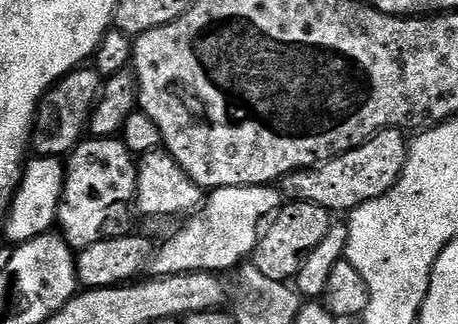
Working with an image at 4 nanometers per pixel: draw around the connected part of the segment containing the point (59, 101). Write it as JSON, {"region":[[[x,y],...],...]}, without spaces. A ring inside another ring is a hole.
{"region":[[[78,68],[72,70],[50,86],[37,106],[37,116],[33,119],[31,150],[42,158],[61,158],[77,147],[86,137],[89,119],[93,117],[93,106],[101,96],[103,79],[96,69]]]}

